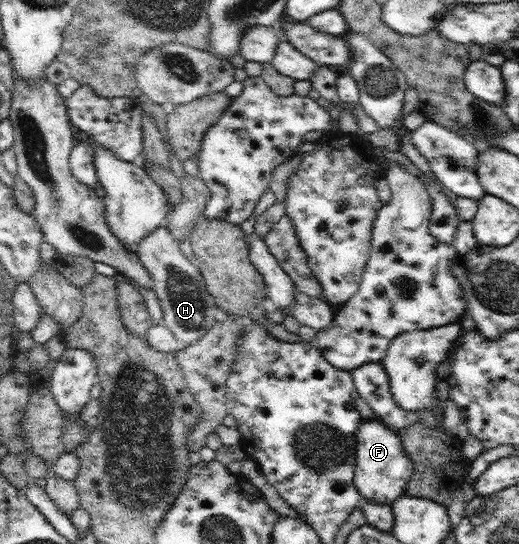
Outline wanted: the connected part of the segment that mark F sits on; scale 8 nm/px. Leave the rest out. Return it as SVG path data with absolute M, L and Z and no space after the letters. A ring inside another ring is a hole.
M362 418L355 432L355 445L354 485L362 498L392 505L398 496L404 496L406 484L414 472L414 467L399 435L391 431L381 420Z

